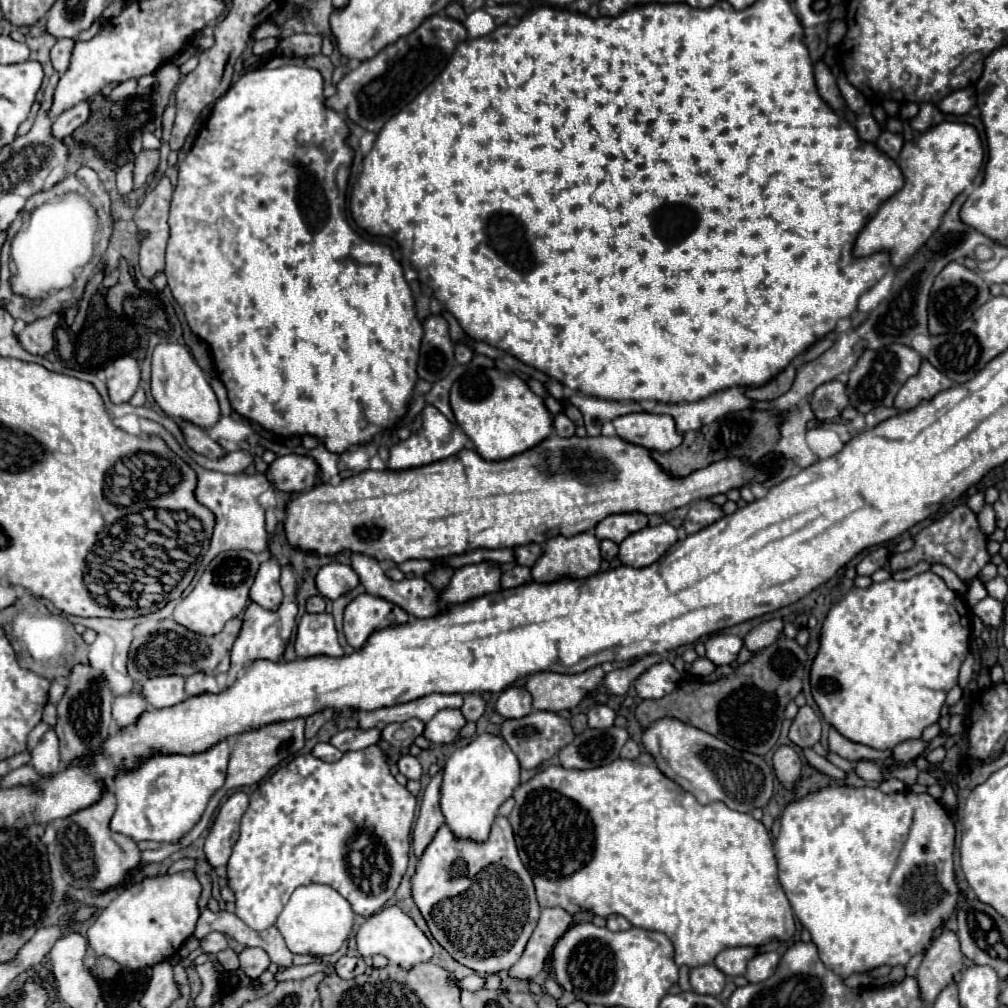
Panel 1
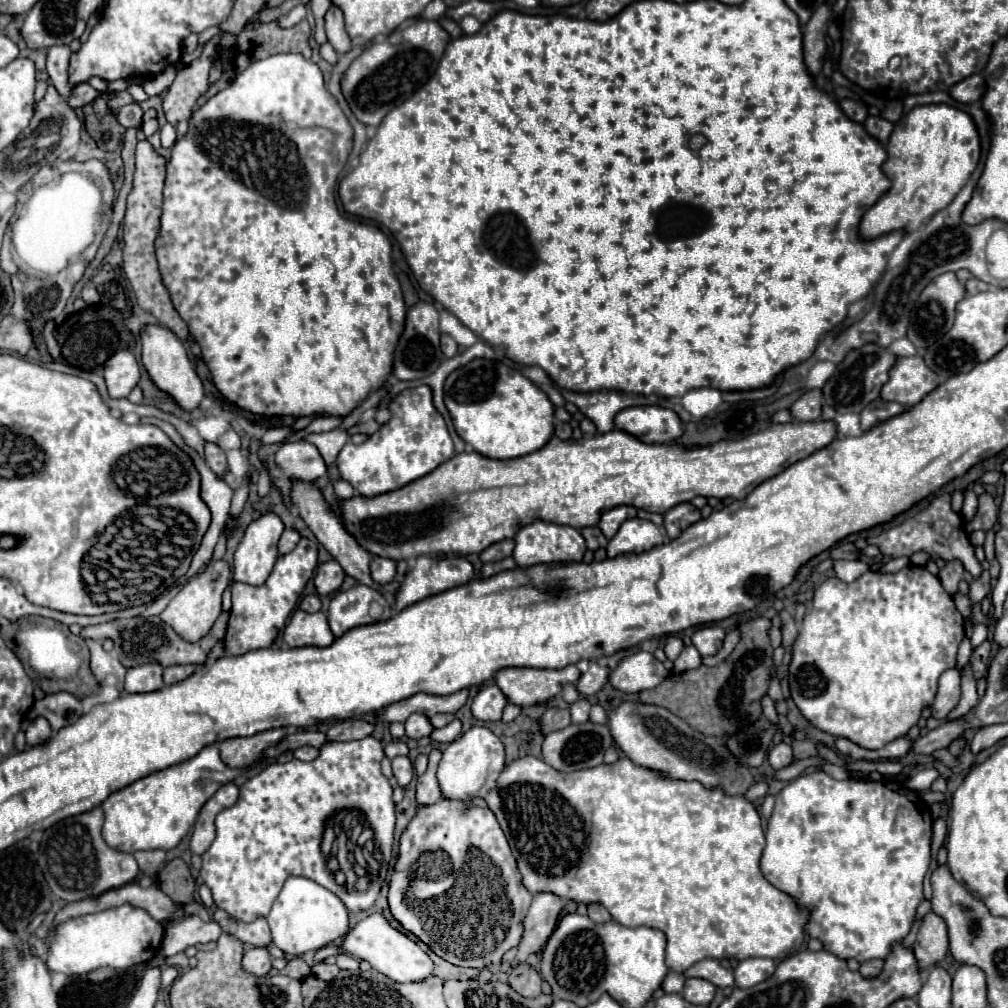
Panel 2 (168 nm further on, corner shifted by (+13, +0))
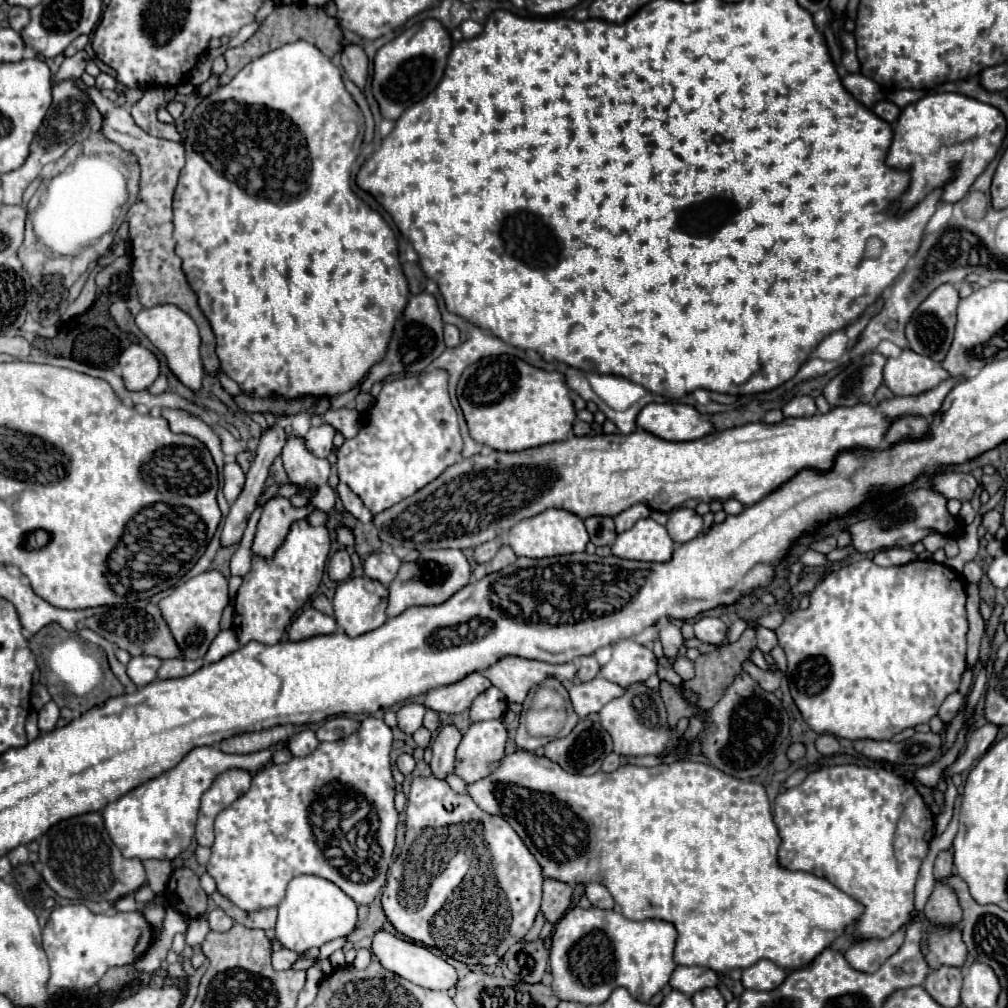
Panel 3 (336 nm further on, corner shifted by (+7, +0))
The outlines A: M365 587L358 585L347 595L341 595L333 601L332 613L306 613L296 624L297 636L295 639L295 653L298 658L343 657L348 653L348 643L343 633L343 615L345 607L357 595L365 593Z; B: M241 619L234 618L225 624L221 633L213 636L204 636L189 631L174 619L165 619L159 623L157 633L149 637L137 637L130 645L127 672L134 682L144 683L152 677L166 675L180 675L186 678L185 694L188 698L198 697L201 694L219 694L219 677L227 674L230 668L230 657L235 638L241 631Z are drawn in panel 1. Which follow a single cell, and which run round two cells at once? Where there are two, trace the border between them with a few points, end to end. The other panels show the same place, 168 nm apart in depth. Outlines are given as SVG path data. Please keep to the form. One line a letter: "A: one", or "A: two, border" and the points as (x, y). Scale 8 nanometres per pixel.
A: two, border (332, 614), (336, 638), (338, 643), (346, 649)
B: two, border (185, 677), (195, 672), (205, 672), (213, 674), (217, 678)

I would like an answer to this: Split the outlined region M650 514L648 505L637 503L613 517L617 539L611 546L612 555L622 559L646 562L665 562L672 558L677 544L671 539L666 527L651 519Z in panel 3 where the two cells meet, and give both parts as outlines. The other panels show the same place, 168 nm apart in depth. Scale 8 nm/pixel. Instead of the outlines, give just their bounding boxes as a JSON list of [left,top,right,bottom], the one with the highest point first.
[[613,503,650,534],[611,519,677,562]]

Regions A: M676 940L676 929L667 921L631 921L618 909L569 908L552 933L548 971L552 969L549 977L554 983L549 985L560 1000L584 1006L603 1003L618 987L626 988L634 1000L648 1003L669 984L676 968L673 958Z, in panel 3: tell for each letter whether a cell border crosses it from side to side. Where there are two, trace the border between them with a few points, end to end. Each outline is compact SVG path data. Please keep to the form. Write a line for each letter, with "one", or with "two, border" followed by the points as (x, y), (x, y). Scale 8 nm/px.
A: one

